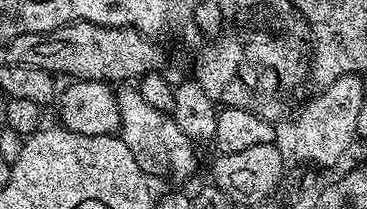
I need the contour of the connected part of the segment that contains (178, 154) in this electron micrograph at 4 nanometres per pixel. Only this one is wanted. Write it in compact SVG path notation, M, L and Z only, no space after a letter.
M135 88L125 91L124 94L120 93L118 100L118 133L123 143L133 152L143 173L148 176L160 174L163 178L176 178L179 182L193 177L199 166L199 158L195 155L197 146L189 136L185 136L174 117L170 113L153 108Z

